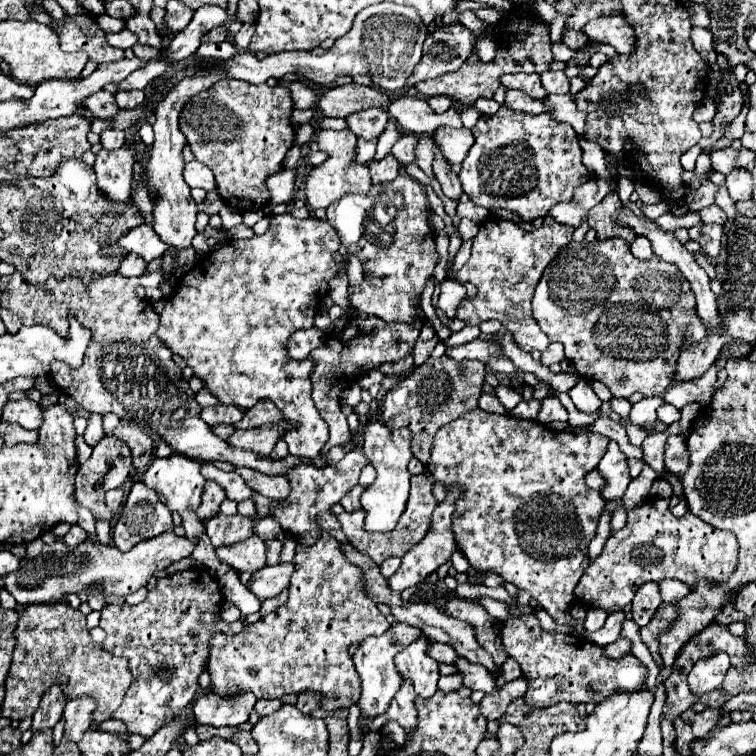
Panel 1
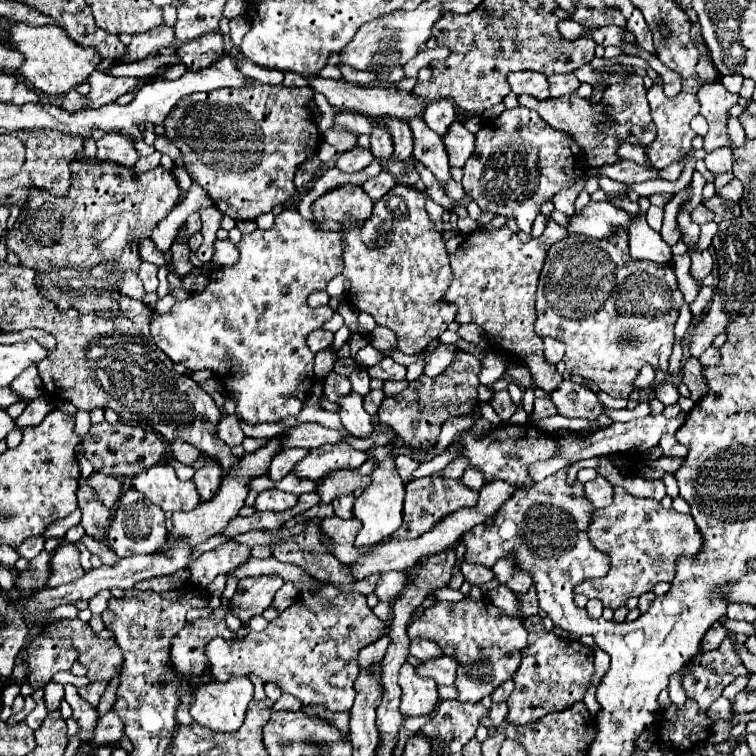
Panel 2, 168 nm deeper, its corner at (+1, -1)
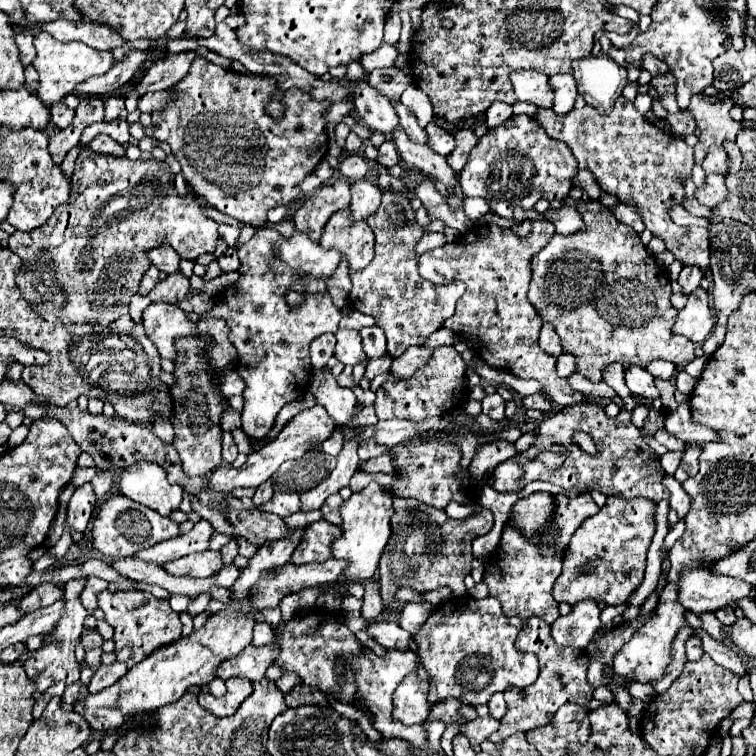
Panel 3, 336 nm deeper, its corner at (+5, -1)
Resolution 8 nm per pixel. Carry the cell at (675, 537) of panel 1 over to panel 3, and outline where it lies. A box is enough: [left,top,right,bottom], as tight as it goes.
[554,496,656,606]

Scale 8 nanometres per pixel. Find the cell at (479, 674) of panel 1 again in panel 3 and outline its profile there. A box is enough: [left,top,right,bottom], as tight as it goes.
[356,650,428,748]

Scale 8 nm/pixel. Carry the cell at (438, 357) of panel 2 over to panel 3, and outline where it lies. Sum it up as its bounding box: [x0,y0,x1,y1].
[392,346,432,378]

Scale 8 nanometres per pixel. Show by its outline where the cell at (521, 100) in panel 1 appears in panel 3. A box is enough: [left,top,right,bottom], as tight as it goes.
[536,96,708,270]

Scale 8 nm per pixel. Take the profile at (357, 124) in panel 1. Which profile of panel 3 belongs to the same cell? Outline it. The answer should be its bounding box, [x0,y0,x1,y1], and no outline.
[376,140,400,168]

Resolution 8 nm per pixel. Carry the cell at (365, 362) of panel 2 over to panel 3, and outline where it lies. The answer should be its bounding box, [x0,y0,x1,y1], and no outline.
[334,330,368,364]

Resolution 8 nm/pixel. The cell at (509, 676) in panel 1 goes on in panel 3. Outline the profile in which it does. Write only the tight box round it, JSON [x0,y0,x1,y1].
[488,692,506,720]

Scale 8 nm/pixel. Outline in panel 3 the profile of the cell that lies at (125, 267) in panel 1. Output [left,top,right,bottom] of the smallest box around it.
[140,266,158,294]

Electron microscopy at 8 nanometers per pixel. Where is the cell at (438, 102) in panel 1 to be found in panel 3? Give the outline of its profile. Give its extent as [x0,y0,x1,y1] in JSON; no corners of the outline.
[426,118,454,156]

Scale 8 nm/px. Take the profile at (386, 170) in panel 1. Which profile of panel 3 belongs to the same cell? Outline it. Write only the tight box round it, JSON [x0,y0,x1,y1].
[352,180,382,220]

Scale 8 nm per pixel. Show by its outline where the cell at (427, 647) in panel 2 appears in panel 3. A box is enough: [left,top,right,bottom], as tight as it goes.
[366,622,412,652]

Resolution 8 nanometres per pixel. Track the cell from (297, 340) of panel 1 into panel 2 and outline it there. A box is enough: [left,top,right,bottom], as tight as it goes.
[308,330,334,354]

